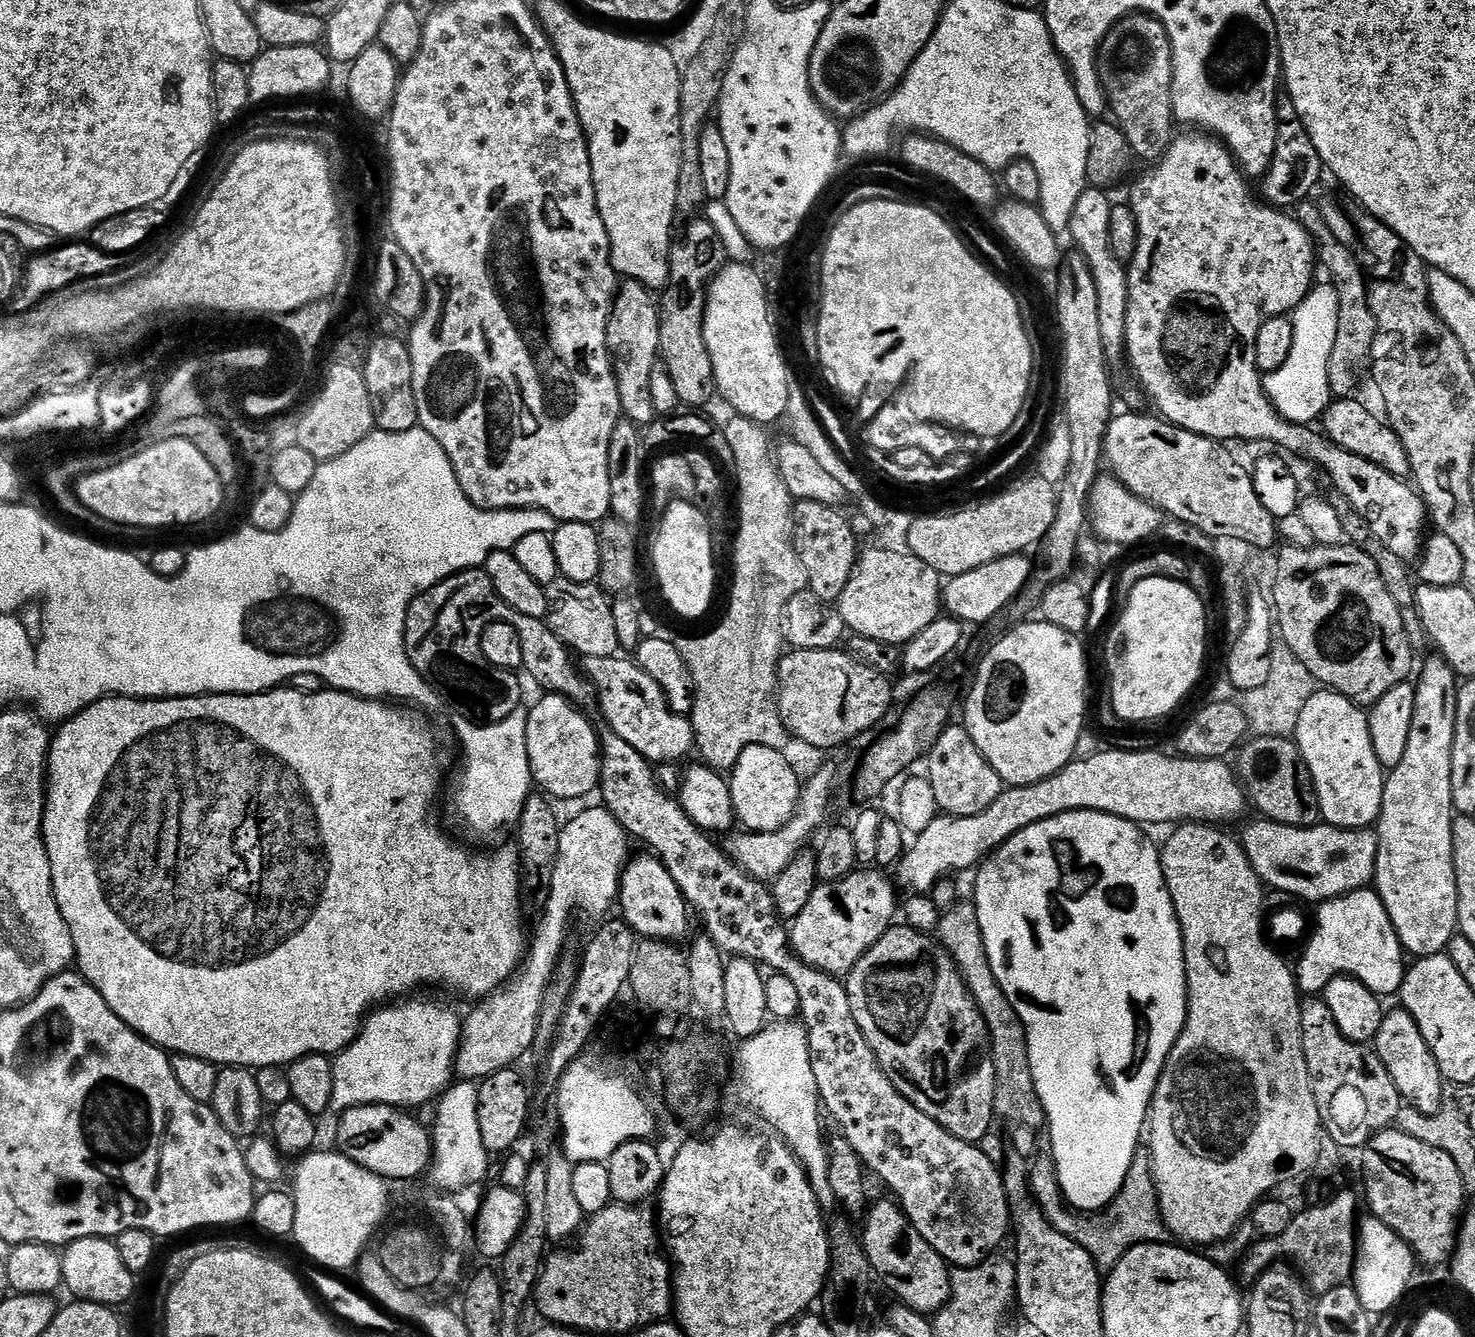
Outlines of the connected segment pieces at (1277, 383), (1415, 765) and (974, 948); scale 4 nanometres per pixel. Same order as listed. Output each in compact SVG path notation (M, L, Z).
M1315 285L1291 313L1294 337L1289 357L1278 370L1265 373L1262 378L1265 396L1279 415L1293 424L1308 426L1314 420L1319 421L1334 399L1330 390L1329 360L1338 334L1340 306L1330 306L1330 294L1326 294L1329 287Z
M1432 654L1421 668L1419 665L1414 683L1416 693L1410 742L1406 742L1406 754L1402 754L1402 762L1398 762L1398 766L1387 773L1382 810L1374 828L1378 841L1374 888L1386 906L1386 914L1390 914L1390 922L1398 934L1401 948L1405 953L1412 955L1413 952L1413 957L1419 958L1441 955L1458 932L1458 886L1452 849L1452 755L1456 733L1458 677L1443 656Z
M957 902L952 909L943 913L940 917L938 939L956 963L956 969L960 971L960 977L964 979L968 993L974 998L988 1027L988 1041L992 1047L994 1078L996 1079L996 1093L994 1094L996 1116L1004 1119L1004 1124L1012 1135L1011 1147L1016 1147L1013 1149L1017 1153L1035 1153L1037 1151L1036 1137L1040 1135L1046 1124L1044 1107L1040 1105L1030 1070L1024 1024L1018 1018L1014 1006L1010 1006L1010 998L1002 994L1002 986L998 986L998 978L994 978L994 970L990 970L990 958L986 954L982 926L978 926L978 910L975 903Z

